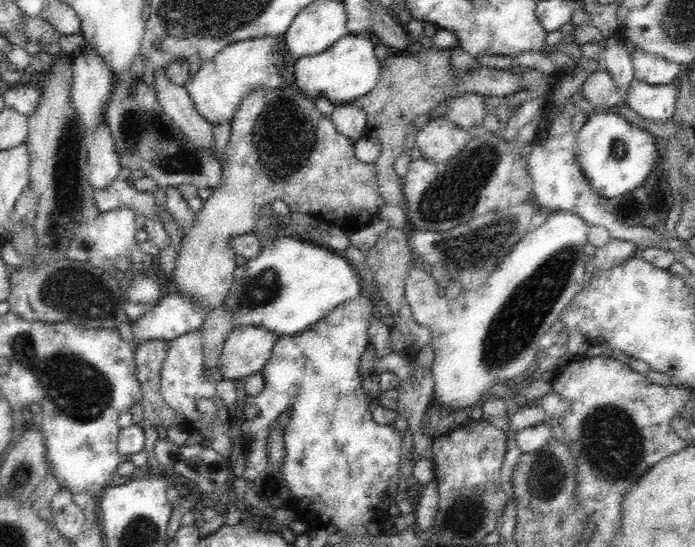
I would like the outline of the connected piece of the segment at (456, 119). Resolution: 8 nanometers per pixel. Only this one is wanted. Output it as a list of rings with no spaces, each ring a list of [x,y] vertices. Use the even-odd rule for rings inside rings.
[[[467,92],[447,99],[445,118],[464,130],[471,130],[473,127],[478,130],[489,109],[484,103],[484,97]]]

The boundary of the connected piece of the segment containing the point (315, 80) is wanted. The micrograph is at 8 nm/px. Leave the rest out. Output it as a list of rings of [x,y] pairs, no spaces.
[[[360,35],[346,36],[332,44],[331,48],[316,54],[304,56],[296,60],[292,79],[297,89],[310,99],[326,98],[333,105],[346,105],[356,98],[368,94],[380,78],[380,62],[376,57],[376,50],[372,40]]]

